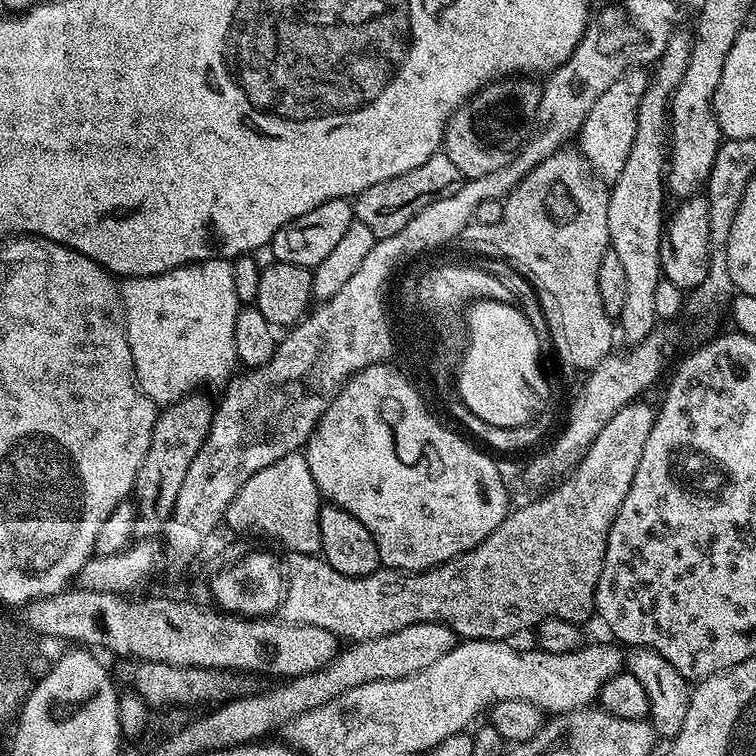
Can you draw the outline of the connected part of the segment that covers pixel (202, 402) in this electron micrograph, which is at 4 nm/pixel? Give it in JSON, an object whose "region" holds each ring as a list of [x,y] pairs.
{"region":[[[207,395],[184,396],[176,404],[167,405],[157,415],[150,450],[146,450],[146,458],[142,458],[142,466],[136,475],[134,532],[137,537],[159,537],[164,531],[164,523],[172,517],[182,478],[186,478],[186,470],[190,470],[190,462],[194,462],[198,450],[206,442],[212,425],[214,404],[204,396]]]}

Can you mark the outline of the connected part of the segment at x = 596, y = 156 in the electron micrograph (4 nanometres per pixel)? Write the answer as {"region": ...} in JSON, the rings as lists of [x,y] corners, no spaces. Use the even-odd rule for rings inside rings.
{"region":[[[631,68],[610,86],[610,90],[606,90],[606,94],[602,94],[602,98],[598,98],[598,102],[594,102],[594,110],[586,114],[586,122],[580,127],[580,153],[588,159],[592,171],[605,181],[613,182],[618,178],[626,164],[626,154],[630,154],[630,146],[634,146],[638,102],[642,102],[642,94],[646,94],[649,79],[644,68]]]}

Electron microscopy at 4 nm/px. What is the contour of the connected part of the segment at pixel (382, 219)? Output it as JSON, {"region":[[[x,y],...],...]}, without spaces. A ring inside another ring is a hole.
{"region":[[[443,150],[435,152],[422,166],[414,166],[414,170],[406,170],[406,174],[398,174],[398,178],[390,178],[386,182],[378,182],[366,190],[359,192],[354,198],[354,216],[362,226],[367,226],[376,237],[398,234],[418,210],[430,206],[430,202],[438,202],[438,198],[450,198],[464,185],[465,177],[450,162]]]}

